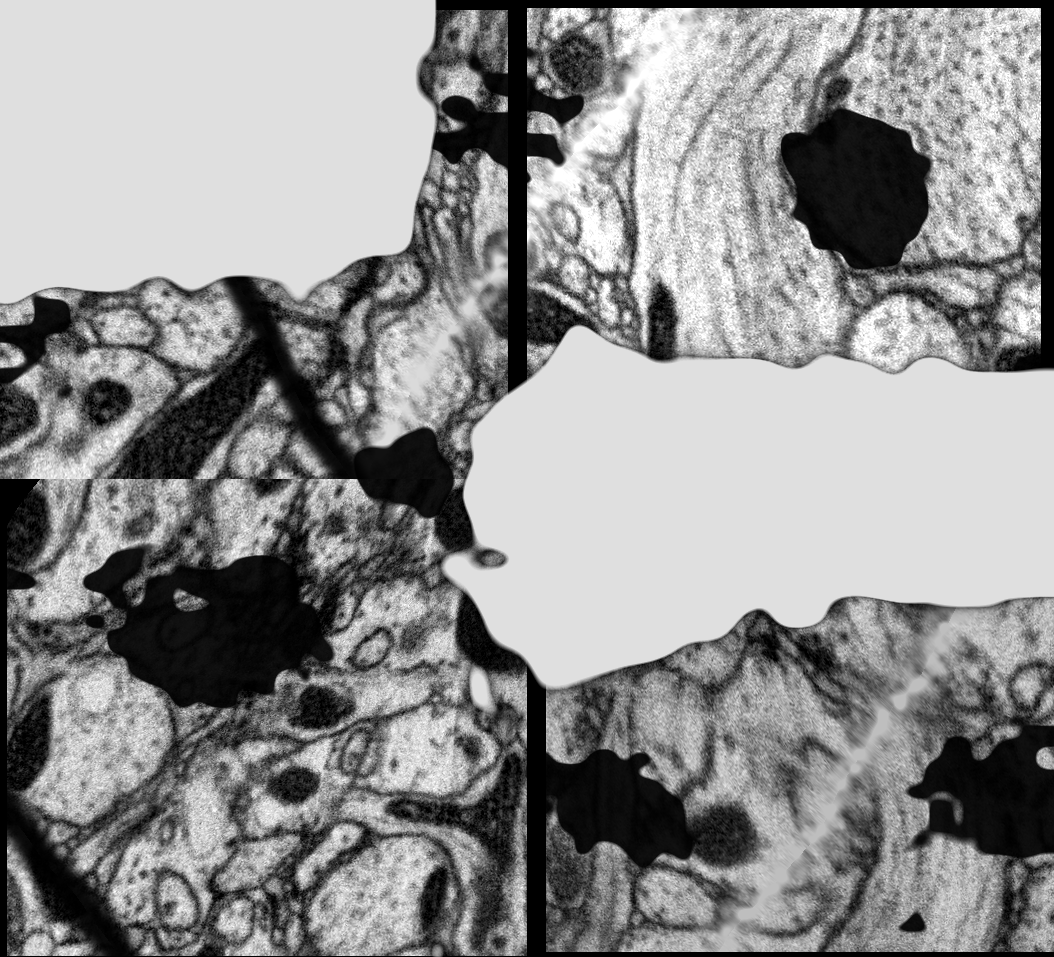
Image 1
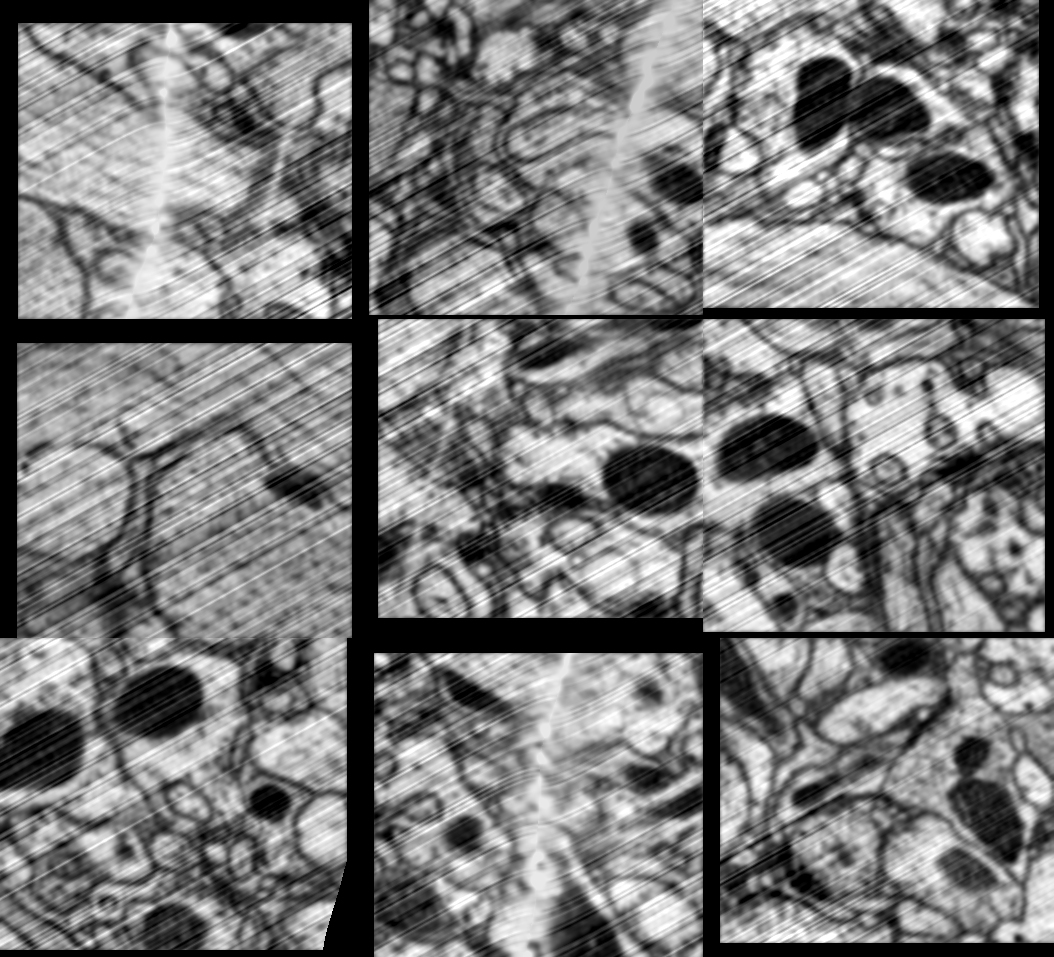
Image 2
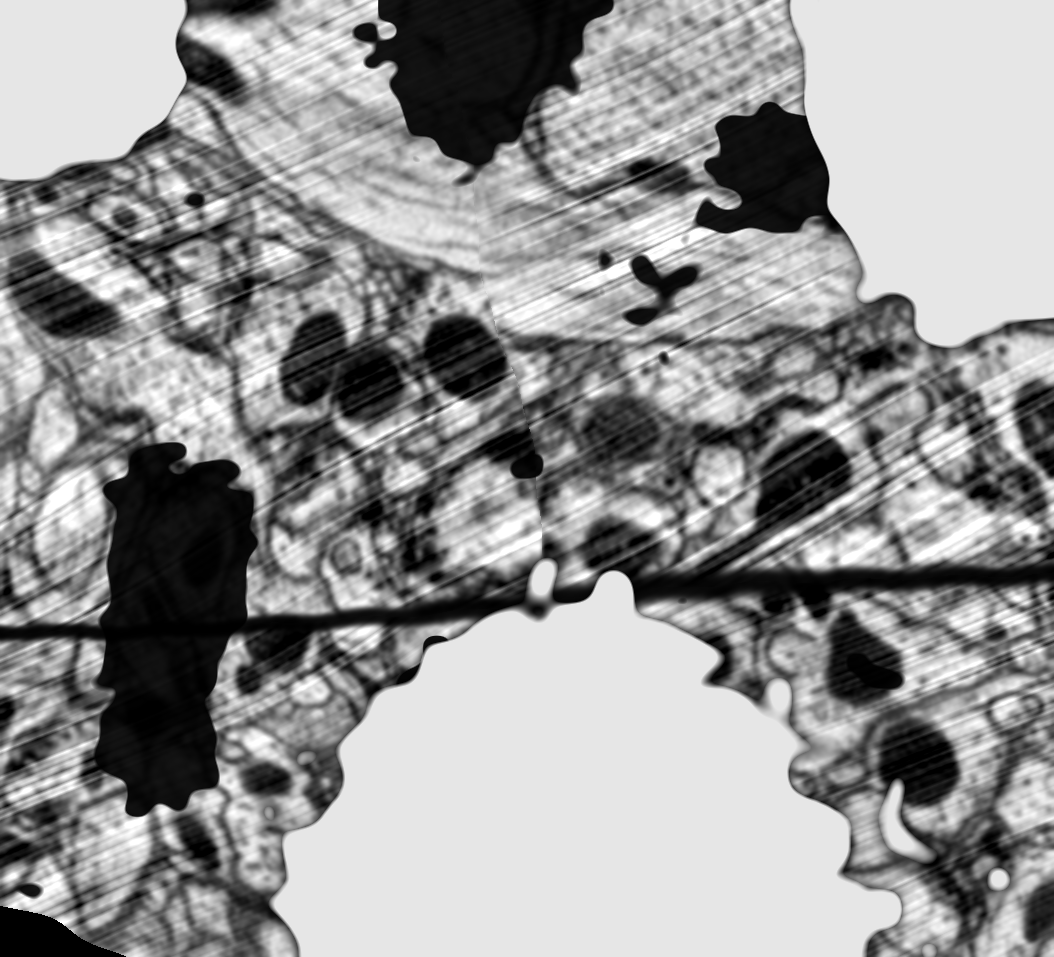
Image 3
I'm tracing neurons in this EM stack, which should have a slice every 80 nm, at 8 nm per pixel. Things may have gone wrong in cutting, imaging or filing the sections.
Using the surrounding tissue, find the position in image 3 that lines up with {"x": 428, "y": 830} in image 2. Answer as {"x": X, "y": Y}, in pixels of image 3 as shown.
{"x": 575, "y": 536}

